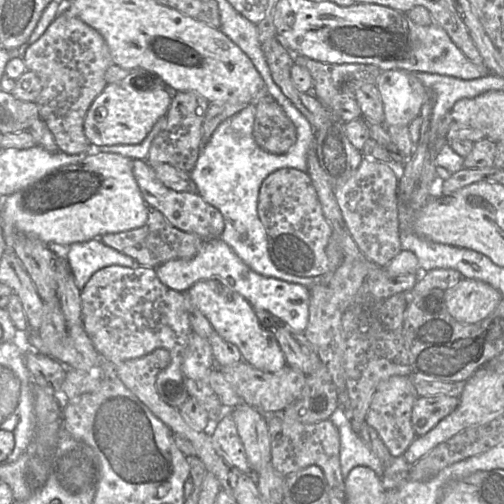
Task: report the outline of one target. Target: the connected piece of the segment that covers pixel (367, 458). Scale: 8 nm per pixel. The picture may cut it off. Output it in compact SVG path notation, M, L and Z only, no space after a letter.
M337 408L329 420L340 434L340 465L344 478L356 466L372 469L381 479L384 467L380 459L365 445L353 431L345 408Z

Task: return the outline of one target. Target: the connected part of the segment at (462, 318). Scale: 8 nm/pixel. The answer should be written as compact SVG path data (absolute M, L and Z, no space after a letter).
M462 278L445 289L449 313L459 322L476 323L488 317L503 300L502 294L480 280Z

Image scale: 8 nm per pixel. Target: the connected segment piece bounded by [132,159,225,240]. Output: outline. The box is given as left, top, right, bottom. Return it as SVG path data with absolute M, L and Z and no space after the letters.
M132 159L133 174L142 196L151 209L161 212L176 228L194 233L203 240L220 238L225 220L222 213L213 205L207 203L198 193L175 191L166 187L156 176L153 166L145 160Z

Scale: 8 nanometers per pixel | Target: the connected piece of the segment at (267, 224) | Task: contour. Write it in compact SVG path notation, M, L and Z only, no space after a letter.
M282 168L269 174L261 184L257 211L264 226L262 236L255 242L254 253L251 251L241 260L254 272L290 283L311 286L330 271L330 262L326 252L330 237L334 231L326 219L317 191L307 172L294 168Z

